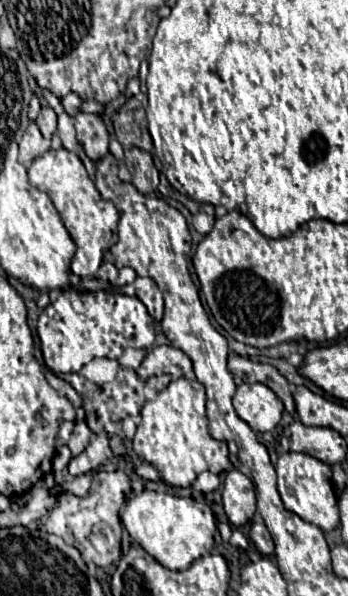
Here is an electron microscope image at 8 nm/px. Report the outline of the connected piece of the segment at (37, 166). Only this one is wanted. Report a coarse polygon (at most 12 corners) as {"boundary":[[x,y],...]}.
{"boundary":[[46,151],[28,177],[48,193],[94,275],[118,239],[118,211],[74,151]]}

